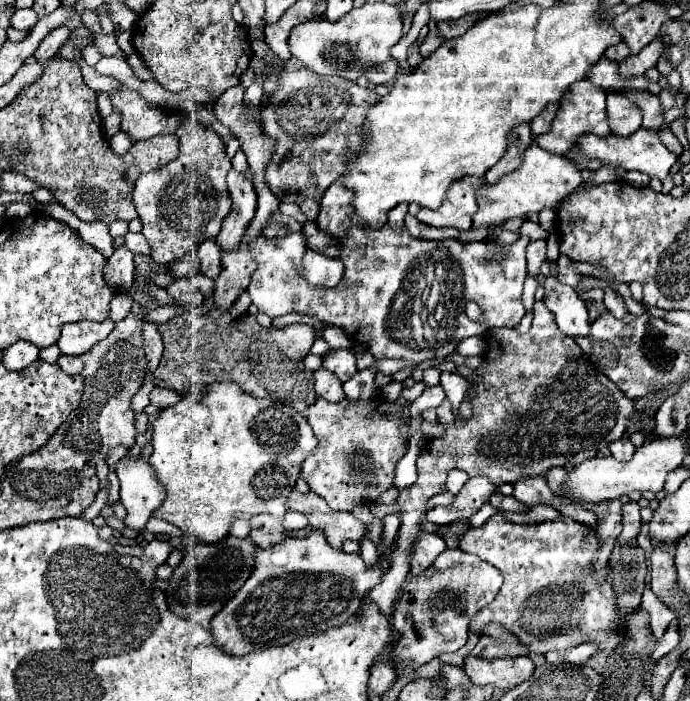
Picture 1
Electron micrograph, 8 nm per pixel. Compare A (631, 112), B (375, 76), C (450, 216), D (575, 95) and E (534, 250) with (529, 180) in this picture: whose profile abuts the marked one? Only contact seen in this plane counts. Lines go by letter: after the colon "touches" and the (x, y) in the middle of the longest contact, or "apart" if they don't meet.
A: apart
B: apart
C: touches (477, 204)
D: touches (548, 151)
E: apart

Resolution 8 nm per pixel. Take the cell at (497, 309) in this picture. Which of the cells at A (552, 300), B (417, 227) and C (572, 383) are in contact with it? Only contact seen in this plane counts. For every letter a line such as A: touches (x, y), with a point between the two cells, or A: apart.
A: apart
B: touches (423, 238)
C: touches (499, 326)

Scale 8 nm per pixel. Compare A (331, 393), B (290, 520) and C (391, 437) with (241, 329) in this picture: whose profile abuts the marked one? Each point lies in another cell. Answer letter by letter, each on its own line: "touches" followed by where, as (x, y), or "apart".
A: touches (313, 383)
B: apart
C: touches (312, 402)

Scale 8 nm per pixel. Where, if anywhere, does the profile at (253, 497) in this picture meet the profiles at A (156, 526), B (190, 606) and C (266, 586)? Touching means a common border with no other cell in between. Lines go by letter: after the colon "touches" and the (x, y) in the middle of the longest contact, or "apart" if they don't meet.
A: touches (170, 523)
B: touches (212, 542)
C: apart

